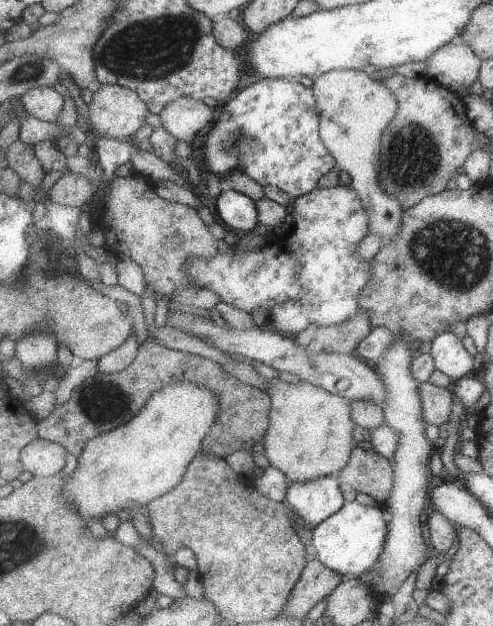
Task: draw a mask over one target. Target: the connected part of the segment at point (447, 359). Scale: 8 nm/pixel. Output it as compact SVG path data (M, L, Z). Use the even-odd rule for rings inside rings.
M444 333L430 343L436 368L458 381L474 370L476 358L464 346L456 334Z

